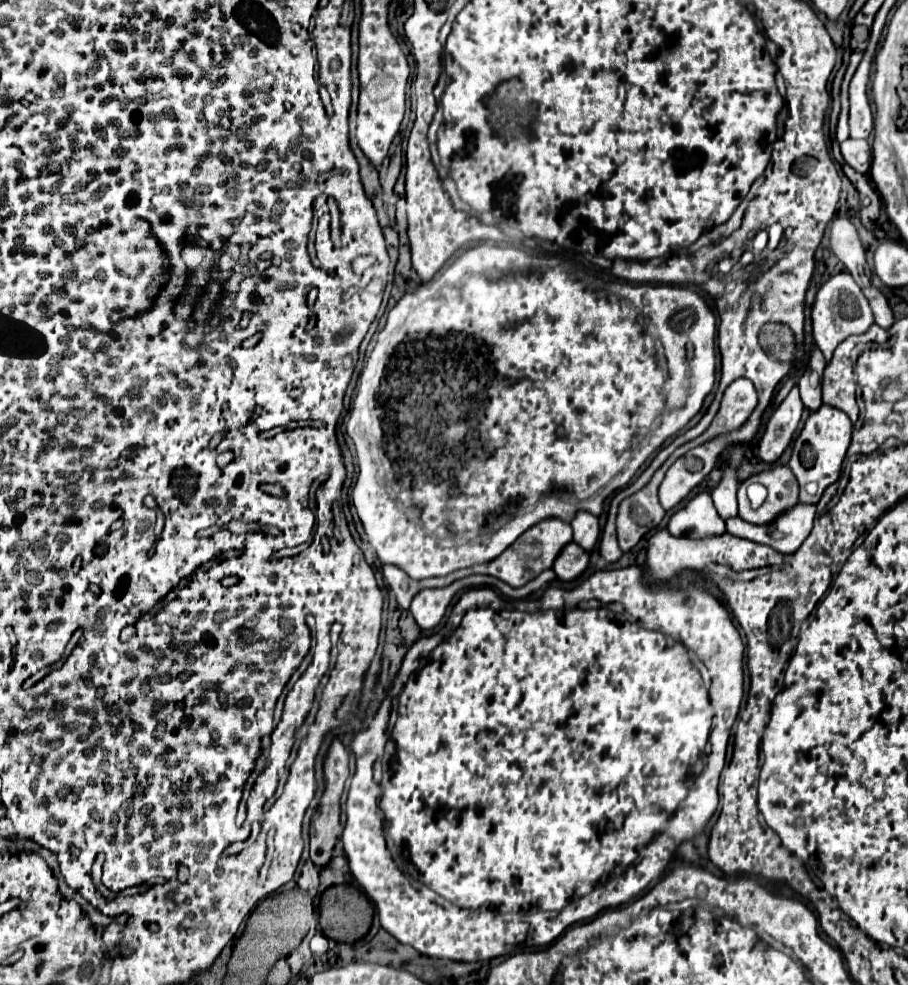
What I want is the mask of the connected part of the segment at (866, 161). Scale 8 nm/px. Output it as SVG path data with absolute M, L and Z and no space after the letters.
M846 139L840 143L840 151L844 161L858 173L866 173L870 169L872 151L866 139Z

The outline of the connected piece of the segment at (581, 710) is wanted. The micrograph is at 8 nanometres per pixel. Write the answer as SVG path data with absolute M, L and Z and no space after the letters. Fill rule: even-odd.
M628 565L628 567L622 567L622 569L612 569L612 571L596 571L596 573L592 573L590 577L586 577L584 581L580 581L574 589L570 589L572 593L576 593L574 597L580 597L582 601L590 601L590 599L598 599L600 603L612 603L612 601L618 601L618 603L622 603L624 605L624 609L632 615L632 617L636 617L638 621L642 621L644 623L644 627L648 627L648 629L644 629L638 621L632 621L632 619L628 619L628 617L620 617L620 615L616 615L614 611L610 611L608 607L600 607L600 609L580 609L580 607L564 607L564 609L548 609L548 611L540 611L538 609L538 613L524 613L524 611L506 611L506 607L510 607L510 603L508 601L502 601L502 597L494 591L494 589L490 589L490 587L480 587L480 589L468 589L468 591L464 591L462 593L462 597L458 599L458 603L452 607L452 615L448 617L448 621L446 621L446 631L448 629L456 629L456 625L458 625L458 629L452 633L452 635L448 635L442 643L440 643L440 639L442 639L442 635L440 633L434 633L434 635L430 635L430 637L420 637L420 639L416 639L410 647L408 647L408 651L406 651L406 655L404 655L404 661L402 661L402 665L400 665L400 671L398 671L398 675L396 675L396 679L392 681L392 689L400 688L402 693L400 693L400 697L398 697L398 717L396 717L396 723L394 723L394 727L392 727L392 731L390 731L390 739L394 741L394 757L392 757L392 763L390 763L390 769L382 775L382 781L380 781L380 809L382 809L382 814L384 817L384 829L386 829L386 839L388 839L388 843L390 843L390 849L396 853L396 856L388 855L388 849L386 849L386 839L384 839L384 833L382 833L382 819L376 815L376 801L378 801L378 783L372 779L372 765L384 755L384 745L386 745L386 727L388 727L389 722L389 715L391 712L391 700L387 696L378 706L378 709L375 714L375 718L373 719L372 723L366 727L366 729L362 729L362 731L358 731L358 733L354 733L354 737L352 737L352 741L350 741L350 749L352 749L352 753L356 755L356 773L354 773L354 777L352 777L352 783L350 783L350 791L348 791L348 799L346 799L346 829L344 829L344 833L342 833L342 843L344 843L344 853L346 853L346 859L348 859L348 867L350 867L350 873L352 873L352 877L356 879L356 883L364 889L364 893L368 895L368 899L374 903L374 907L376 907L376 913L378 913L378 919L380 919L380 927L384 929L384 931L388 931L392 937L396 937L400 943L404 943L404 945L412 945L418 953L422 953L422 955L428 955L428 957L436 957L436 959L448 959L448 961L486 961L486 959L492 959L492 957L502 957L502 955L512 955L512 953L518 953L522 947L524 947L524 951L530 951L532 947L546 947L546 945L550 945L554 939L558 939L570 925L574 925L574 923L580 923L580 921L586 921L586 919L594 919L600 911L604 911L604 909L612 909L612 907L618 907L618 905L624 905L624 903L628 903L628 901L632 901L640 891L644 891L652 881L658 881L658 879L662 879L662 875L664 875L664 871L666 871L666 867L668 867L668 863L670 863L670 859L672 859L672 853L674 853L674 849L682 843L682 841L686 841L686 839L694 839L694 837L698 837L702 831L704 831L704 827L708 825L708 821L712 819L712 815L716 813L716 809L718 809L718 777L720 777L720 771L722 771L722 767L724 767L724 759L726 759L726 747L728 747L728 739L730 739L730 733L732 733L732 725L734 725L734 721L736 721L736 715L738 715L738 709L740 709L740 701L742 701L742 693L744 693L744 689L742 689L742 661L744 661L744 645L742 645L742 639L740 639L740 633L736 631L736 627L732 625L732 619L730 619L730 613L728 613L728 609L726 609L726 605L724 603L720 603L714 595L710 595L706 589L704 589L704 581L700 581L700 579L692 579L692 581L688 581L684 587L668 587L666 583L648 583L646 581L646 575L644 575L644 569L642 567L638 567L638 565ZM680 641L688 647L688 649L692 649L692 651L696 651L696 655L698 655L698 659L706 665L706 669L708 669L708 673L710 673L710 679L712 679L712 683L710 683L710 699L708 699L708 691L706 689L702 689L702 675L700 675L700 671L698 671L698 667L696 665L692 665L692 661L690 661L690 657L688 657L688 649L680 643ZM706 741L710 741L708 743L708 749L706 749L706 759L704 759L704 771L702 771L702 775L696 779L696 783L694 783L694 765L700 761L700 757L702 757L702 753L704 753L704 747L706 747ZM418 883L424 883L426 885L426 889L430 889L430 891L434 891L438 897L442 897L442 899L446 899L448 903L452 903L454 907L452 909L446 909L446 907L442 907L442 905L438 905L436 901L430 901L428 897L424 897L424 889L422 887L416 887Z

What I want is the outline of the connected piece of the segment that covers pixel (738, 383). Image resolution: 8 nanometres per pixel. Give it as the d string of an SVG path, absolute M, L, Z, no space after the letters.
M734 379L726 387L726 391L722 395L720 409L718 409L716 417L712 419L710 427L700 437L696 437L696 439L680 445L672 455L680 457L688 449L692 449L692 447L696 447L696 445L712 439L712 437L716 437L718 433L728 433L728 431L740 427L748 419L748 415L752 413L752 407L756 407L756 403L758 403L758 397L756 397L754 385L748 383L748 379Z

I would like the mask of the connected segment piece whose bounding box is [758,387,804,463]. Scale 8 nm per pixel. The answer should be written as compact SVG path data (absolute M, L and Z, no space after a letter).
M794 387L790 391L790 395L772 413L772 417L768 419L768 423L762 431L758 449L760 449L760 457L766 463L776 461L782 455L782 451L790 445L792 433L796 431L796 427L800 423L802 409L804 409L804 403L798 395L798 387Z

